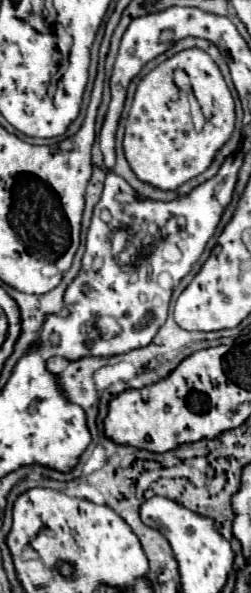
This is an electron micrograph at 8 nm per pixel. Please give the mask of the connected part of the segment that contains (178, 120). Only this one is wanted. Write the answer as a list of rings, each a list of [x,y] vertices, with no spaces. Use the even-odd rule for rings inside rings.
[[[187,48],[155,66],[137,84],[133,106],[125,128],[125,158],[139,180],[149,182],[161,190],[175,190],[183,182],[205,172],[215,152],[229,140],[235,128],[235,102],[233,96],[211,56],[201,48]],[[173,70],[185,70],[191,88],[205,116],[201,132],[193,130],[187,94],[173,84]]]

